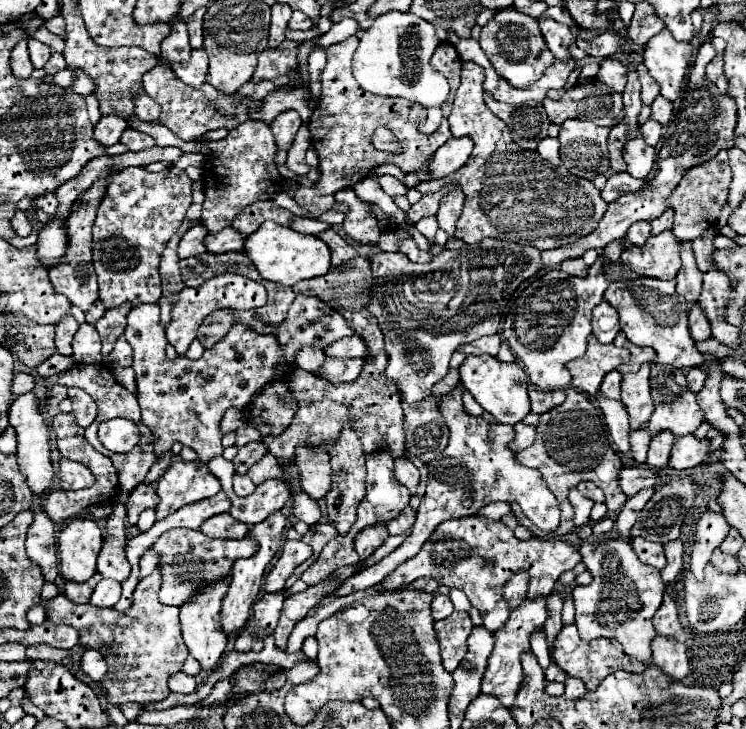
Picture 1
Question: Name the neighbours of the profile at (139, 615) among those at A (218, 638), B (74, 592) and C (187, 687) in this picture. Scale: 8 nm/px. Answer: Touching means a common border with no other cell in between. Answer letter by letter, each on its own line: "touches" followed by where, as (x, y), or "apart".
A: touches (181, 632)
B: touches (73, 601)
C: touches (170, 678)

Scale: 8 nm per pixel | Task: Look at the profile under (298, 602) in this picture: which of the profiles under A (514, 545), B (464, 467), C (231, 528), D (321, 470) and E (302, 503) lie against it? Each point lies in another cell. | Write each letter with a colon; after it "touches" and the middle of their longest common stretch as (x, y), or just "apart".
A: touches (291, 631)
B: touches (334, 590)
C: apart
D: apart
E: apart

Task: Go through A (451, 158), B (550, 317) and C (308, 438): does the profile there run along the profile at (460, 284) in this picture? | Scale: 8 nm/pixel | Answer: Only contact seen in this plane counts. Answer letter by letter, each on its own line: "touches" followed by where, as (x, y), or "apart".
A: apart
B: touches (504, 314)
C: touches (393, 385)

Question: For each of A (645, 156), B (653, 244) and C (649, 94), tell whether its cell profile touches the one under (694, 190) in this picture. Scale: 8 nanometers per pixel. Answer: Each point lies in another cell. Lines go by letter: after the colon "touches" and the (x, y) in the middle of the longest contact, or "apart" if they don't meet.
A: apart
B: touches (675, 235)
C: apart

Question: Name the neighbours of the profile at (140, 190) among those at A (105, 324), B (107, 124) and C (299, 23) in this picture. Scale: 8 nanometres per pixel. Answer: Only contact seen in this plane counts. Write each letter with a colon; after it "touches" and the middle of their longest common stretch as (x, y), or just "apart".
A: touches (120, 304)
B: apart
C: apart

